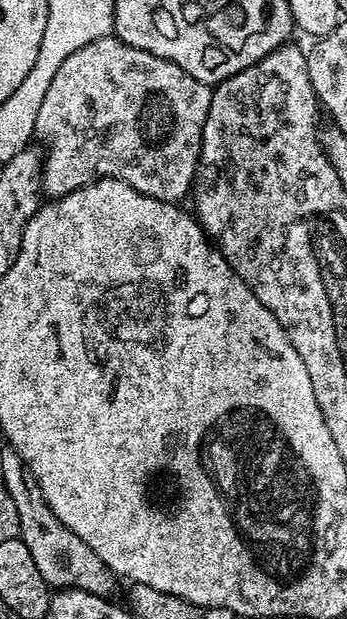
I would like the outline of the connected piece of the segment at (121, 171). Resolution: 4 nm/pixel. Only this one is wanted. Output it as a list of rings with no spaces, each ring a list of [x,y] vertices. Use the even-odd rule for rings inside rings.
[[[109,36],[90,40],[90,44],[82,44],[82,48],[78,48],[78,52],[70,52],[70,56],[66,56],[66,60],[62,60],[62,64],[58,64],[58,72],[54,75],[50,89],[42,100],[42,108],[38,108],[34,134],[37,139],[41,138],[48,145],[48,154],[46,150],[46,157],[42,162],[43,193],[49,199],[61,198],[78,188],[97,182],[100,178],[113,178],[130,184],[130,188],[134,188],[154,200],[179,203],[180,198],[186,197],[187,194],[189,197],[194,186],[194,179],[198,174],[198,167],[201,165],[202,128],[206,124],[206,112],[210,112],[212,91],[213,87],[208,86],[202,80],[194,80],[194,76],[190,76],[190,72],[182,72],[182,68],[178,68],[178,64],[174,64],[170,60],[162,60],[162,56],[154,56],[142,48],[134,48],[130,44],[126,44],[121,38]]]

